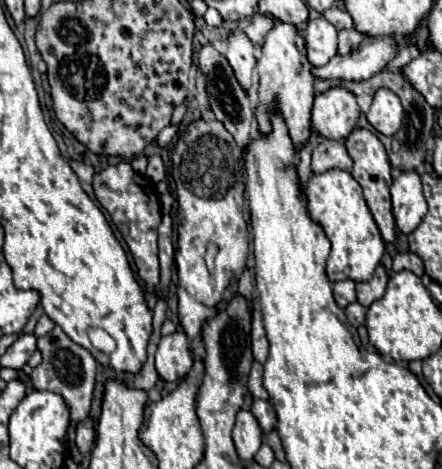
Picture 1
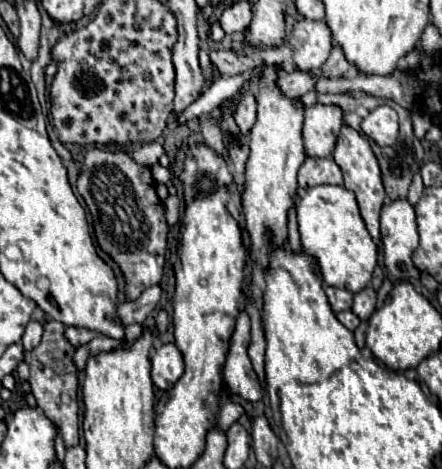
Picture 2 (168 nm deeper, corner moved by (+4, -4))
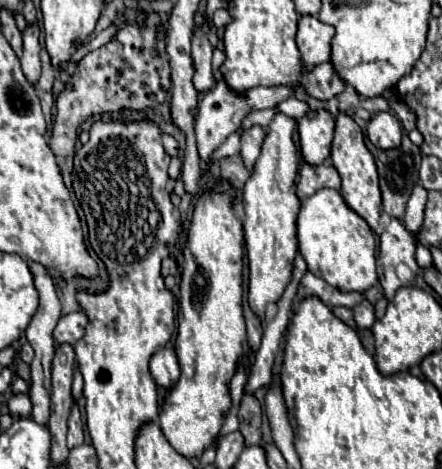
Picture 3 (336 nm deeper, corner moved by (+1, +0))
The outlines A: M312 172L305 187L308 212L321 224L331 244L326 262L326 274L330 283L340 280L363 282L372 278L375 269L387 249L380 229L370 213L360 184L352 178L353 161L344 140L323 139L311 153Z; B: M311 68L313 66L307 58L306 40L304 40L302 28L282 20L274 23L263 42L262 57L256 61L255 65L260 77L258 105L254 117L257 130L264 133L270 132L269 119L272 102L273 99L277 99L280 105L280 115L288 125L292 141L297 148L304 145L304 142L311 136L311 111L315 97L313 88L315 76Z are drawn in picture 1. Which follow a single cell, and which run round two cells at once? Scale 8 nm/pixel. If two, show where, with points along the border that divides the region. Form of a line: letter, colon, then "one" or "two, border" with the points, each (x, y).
A: two, border (350, 173), (344, 169), (332, 167), (316, 174)
B: one

